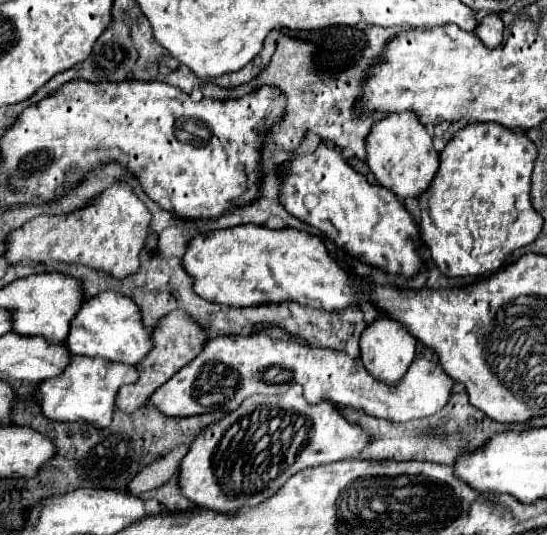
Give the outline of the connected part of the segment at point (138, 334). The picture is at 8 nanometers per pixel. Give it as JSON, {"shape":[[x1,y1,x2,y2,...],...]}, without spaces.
{"shape":[[102,292,86,300,70,324,66,346,78,356,100,356,106,360,120,360,126,364,138,364,152,350,152,332,142,324,140,306,118,292]]}

